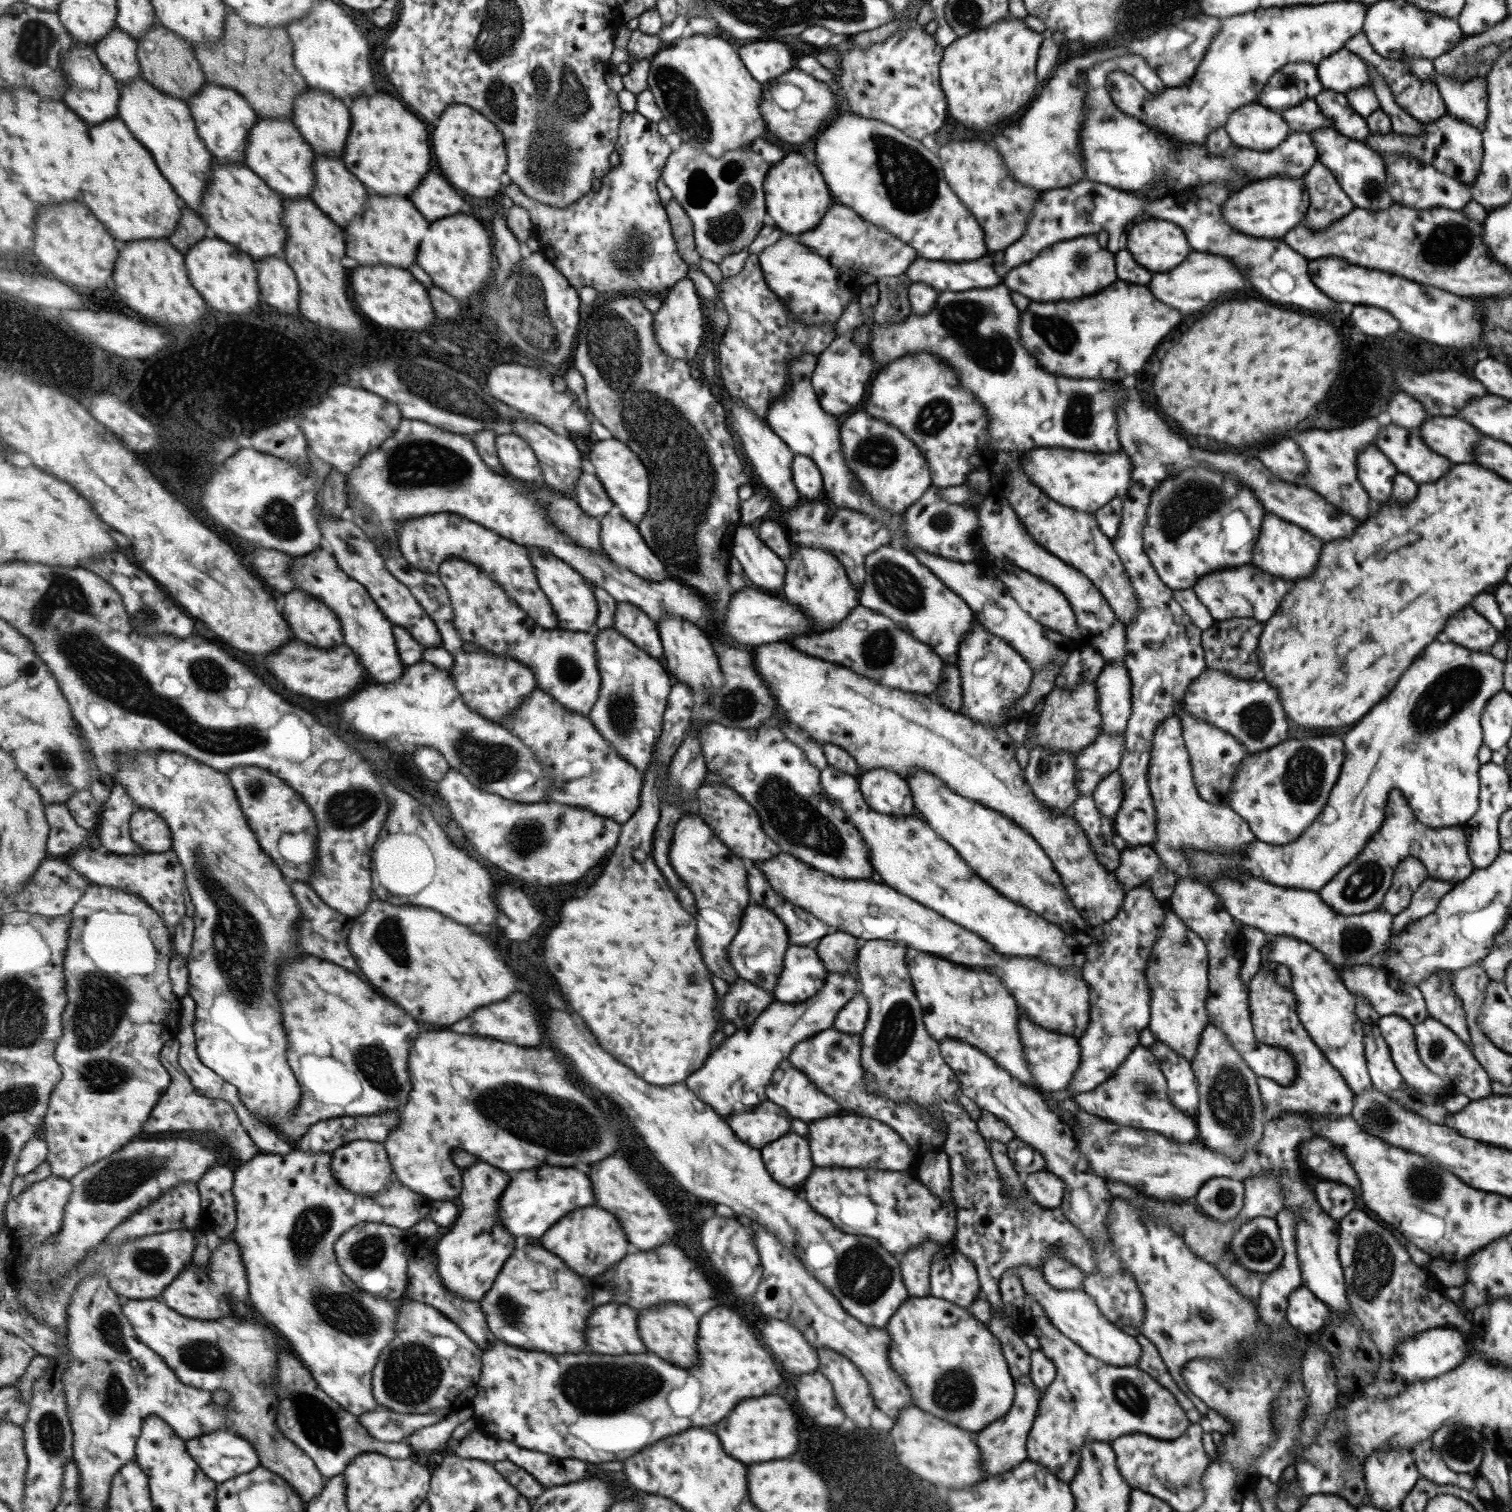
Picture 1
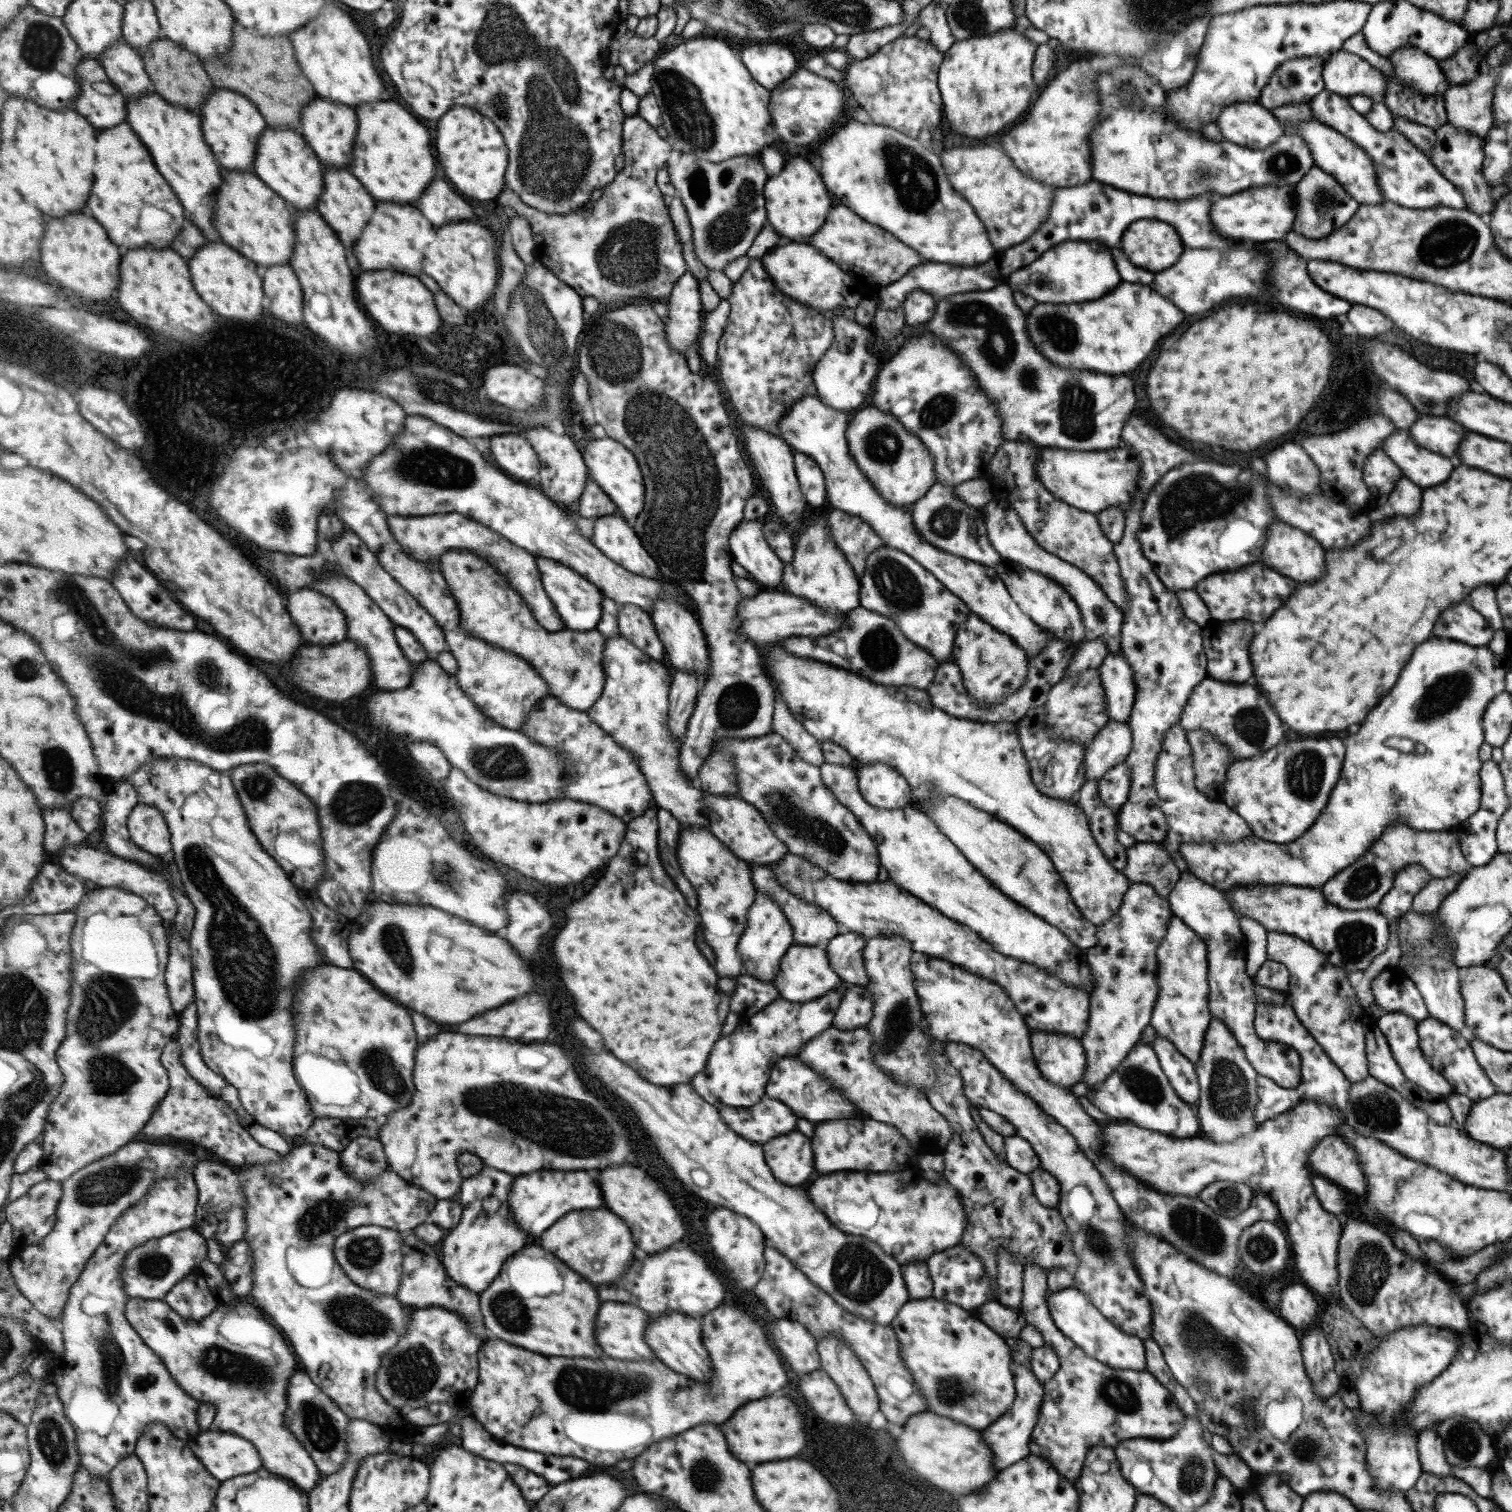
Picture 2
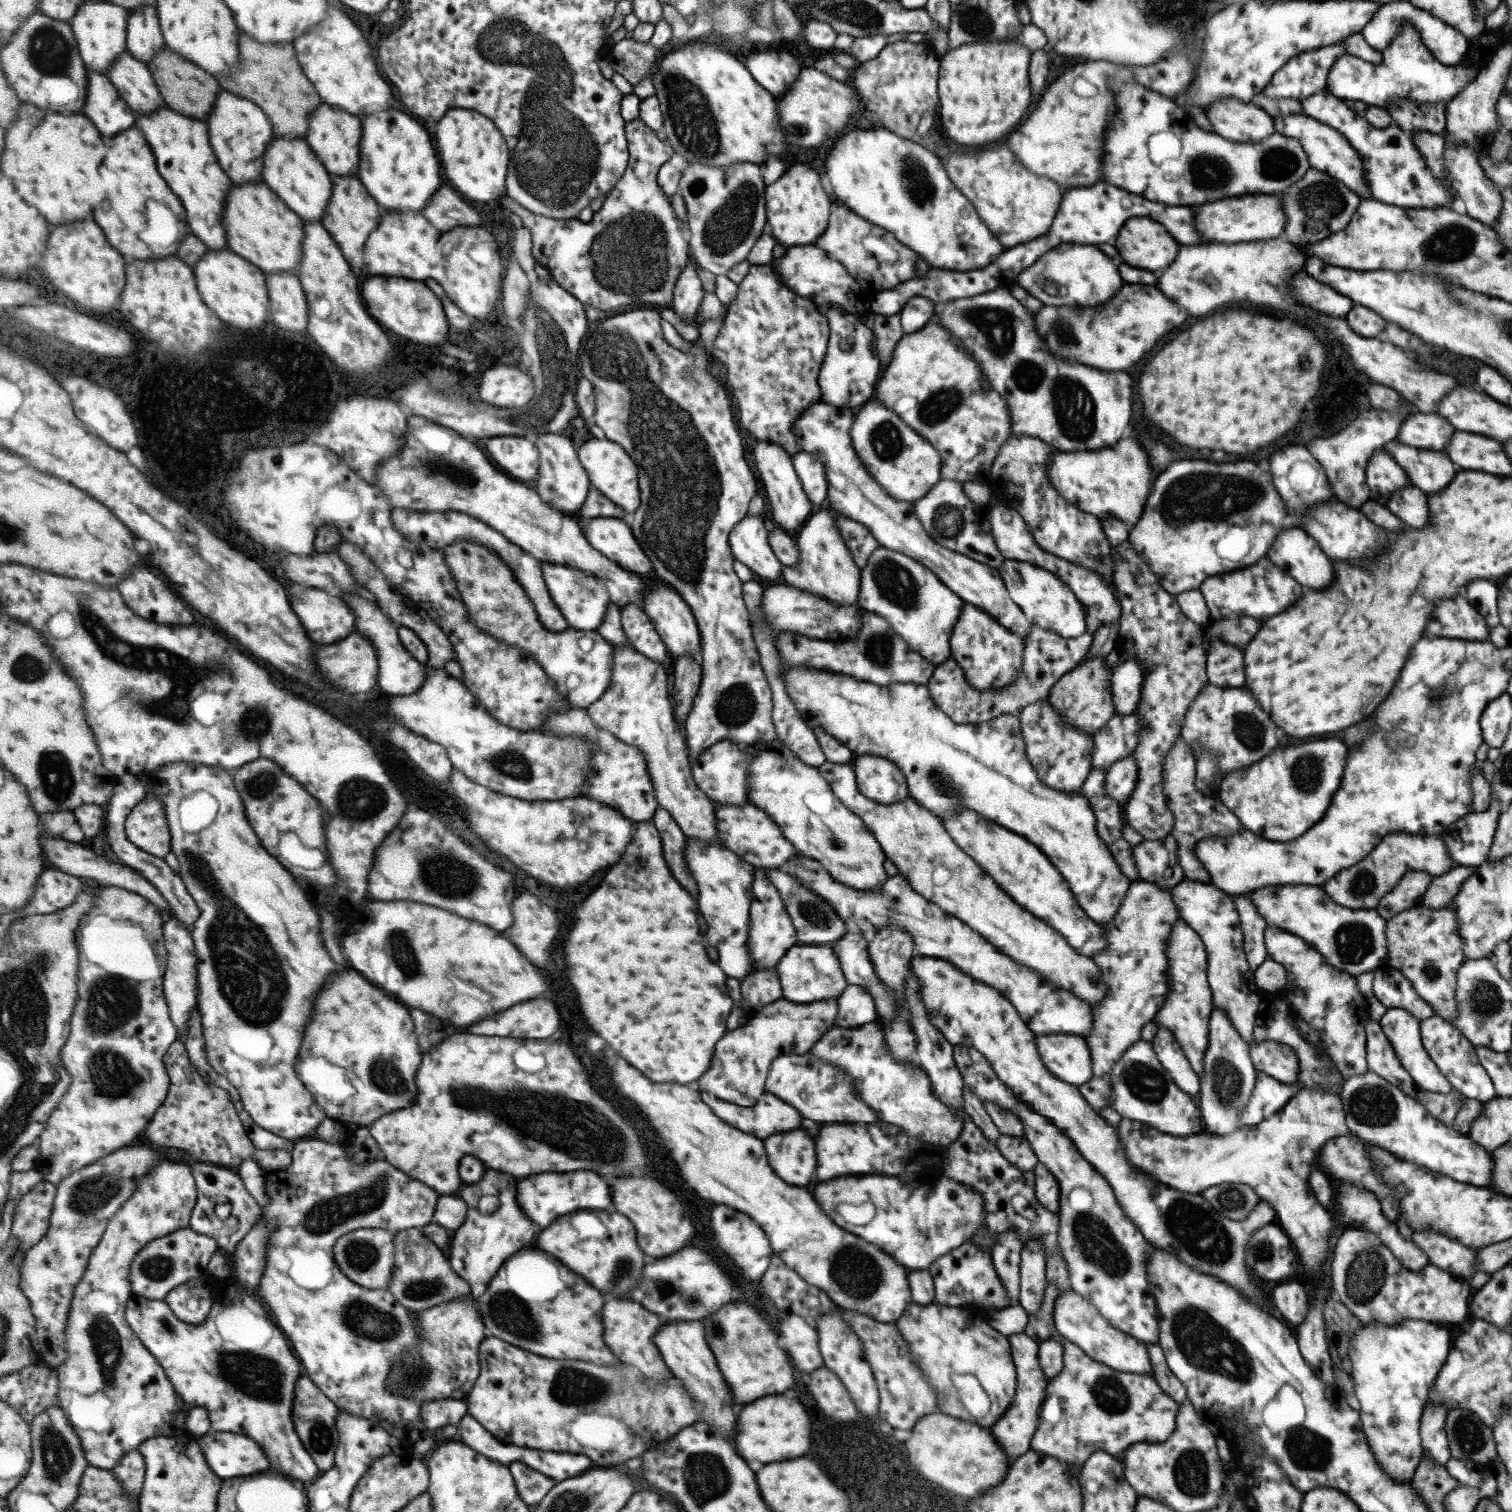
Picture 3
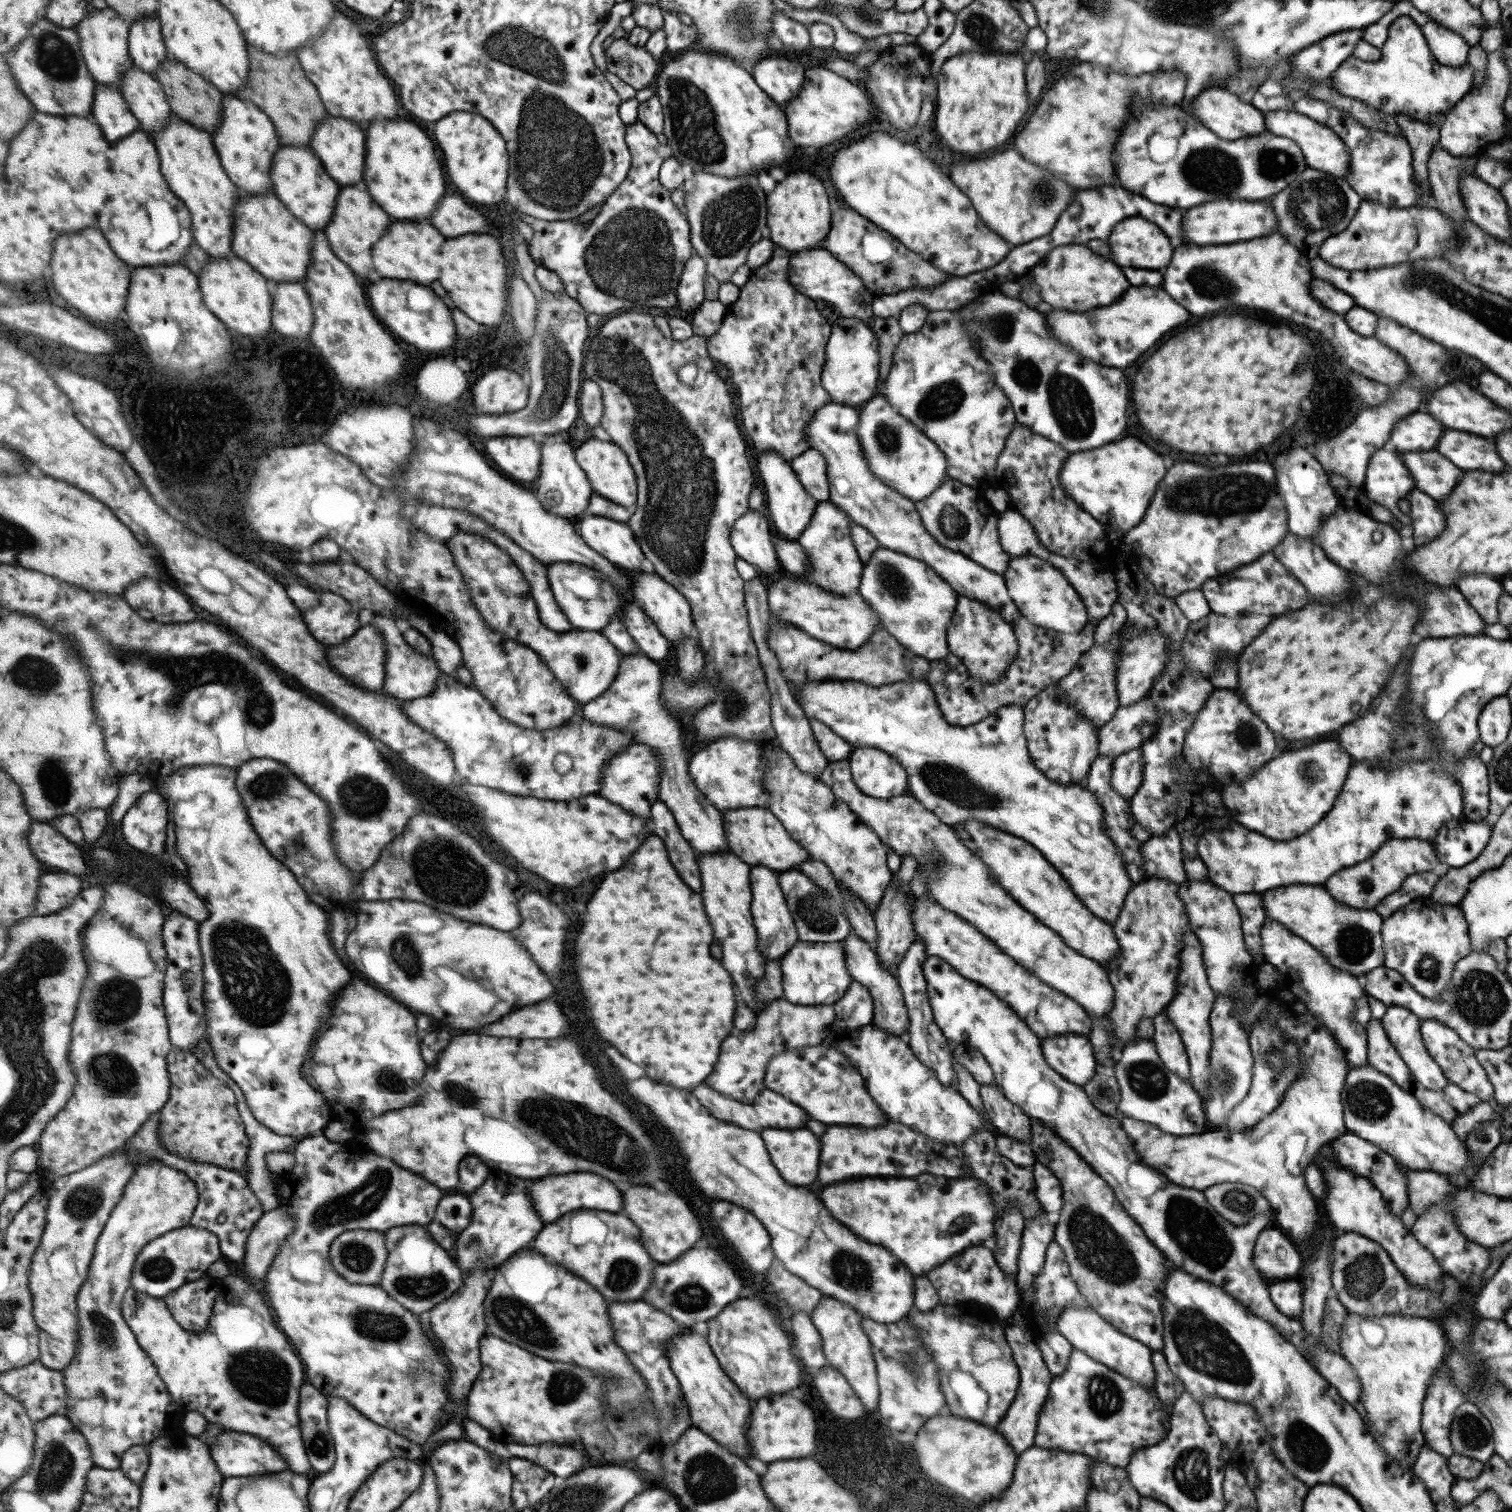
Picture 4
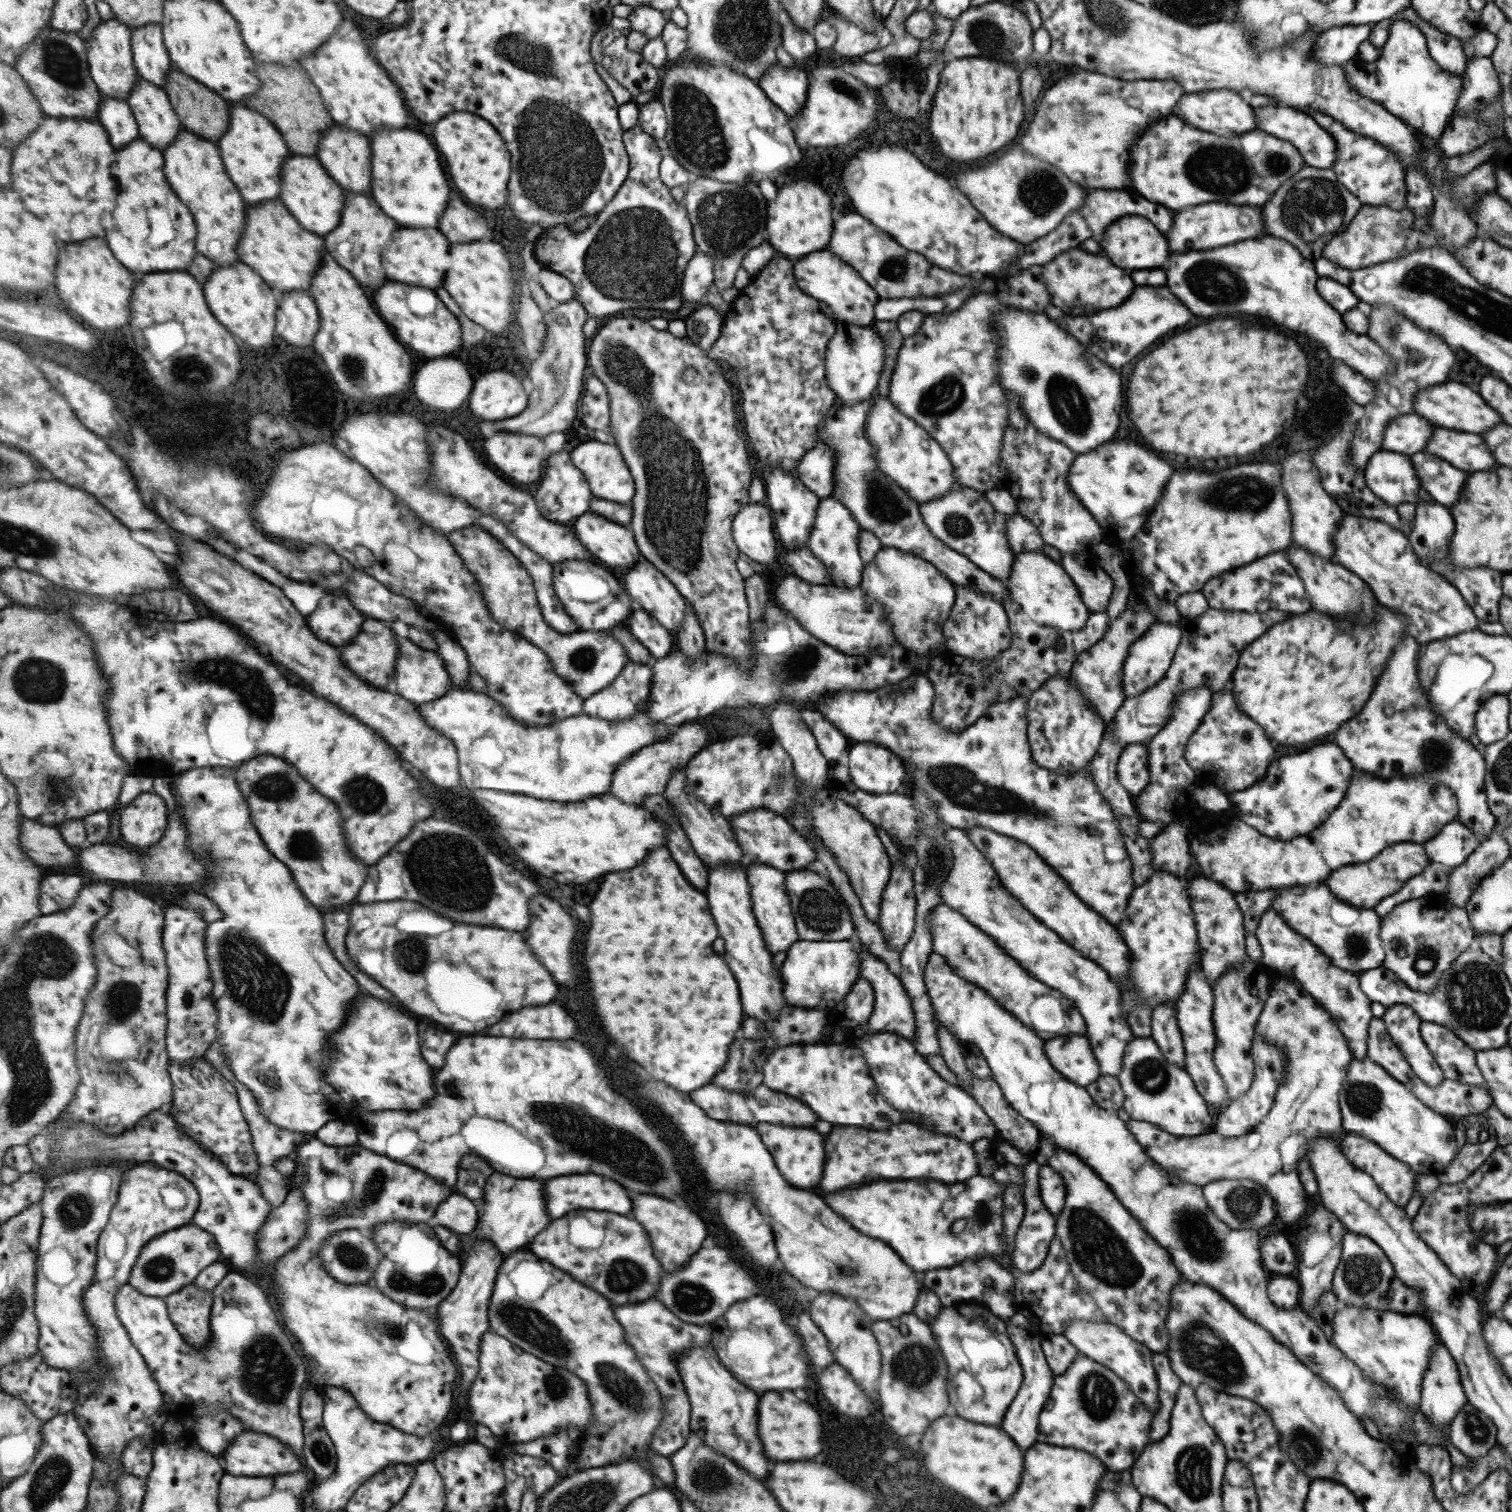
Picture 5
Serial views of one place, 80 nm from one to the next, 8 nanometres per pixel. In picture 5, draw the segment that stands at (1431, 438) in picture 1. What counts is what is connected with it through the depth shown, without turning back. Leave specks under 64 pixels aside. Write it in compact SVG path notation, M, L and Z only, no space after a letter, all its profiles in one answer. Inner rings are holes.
M1403 414L1385 427L1381 448L1410 456L1425 448L1431 432L1433 426L1425 422L1425 418L1419 418L1418 414Z

